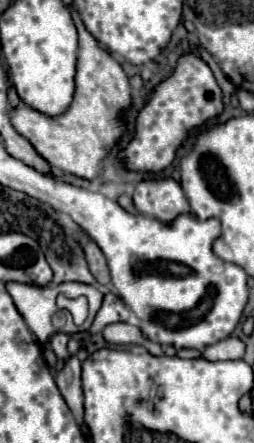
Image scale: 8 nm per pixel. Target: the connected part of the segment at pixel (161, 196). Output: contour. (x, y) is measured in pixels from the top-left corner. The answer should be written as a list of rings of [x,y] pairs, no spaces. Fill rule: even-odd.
[[[170,177],[140,181],[132,199],[142,215],[152,215],[166,223],[172,221],[176,215],[190,211],[180,183]]]

